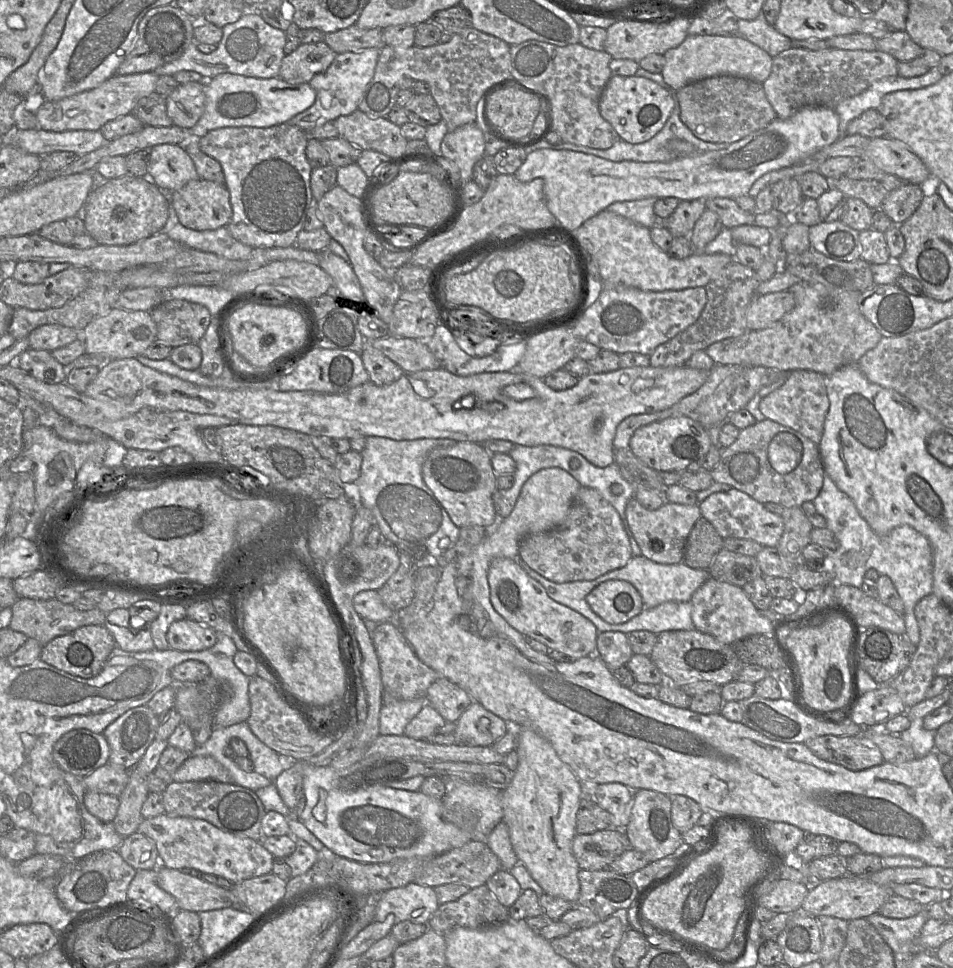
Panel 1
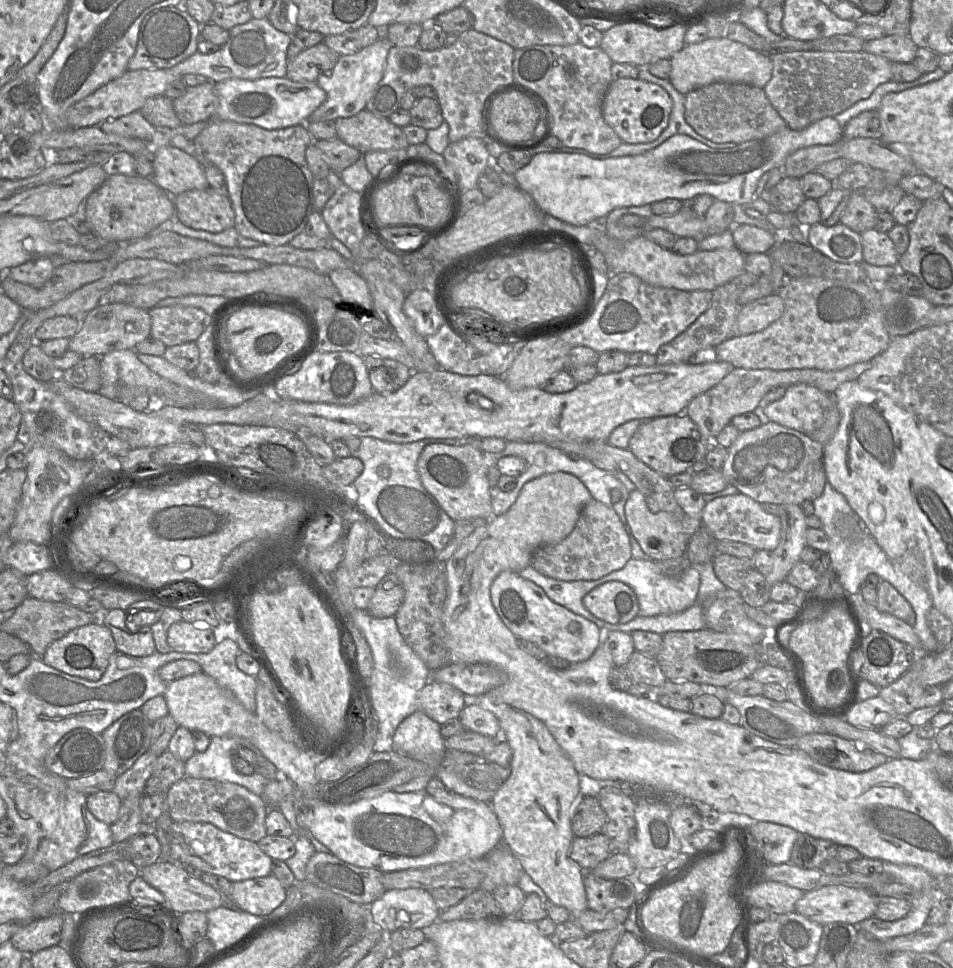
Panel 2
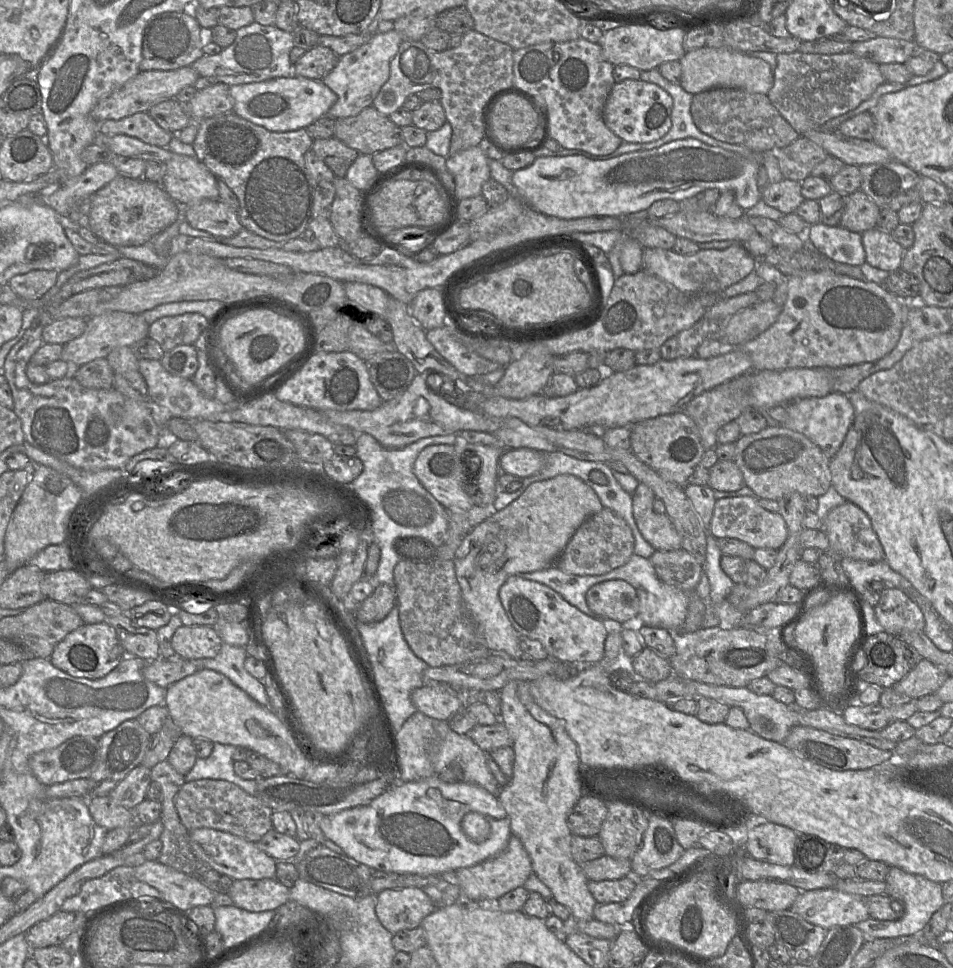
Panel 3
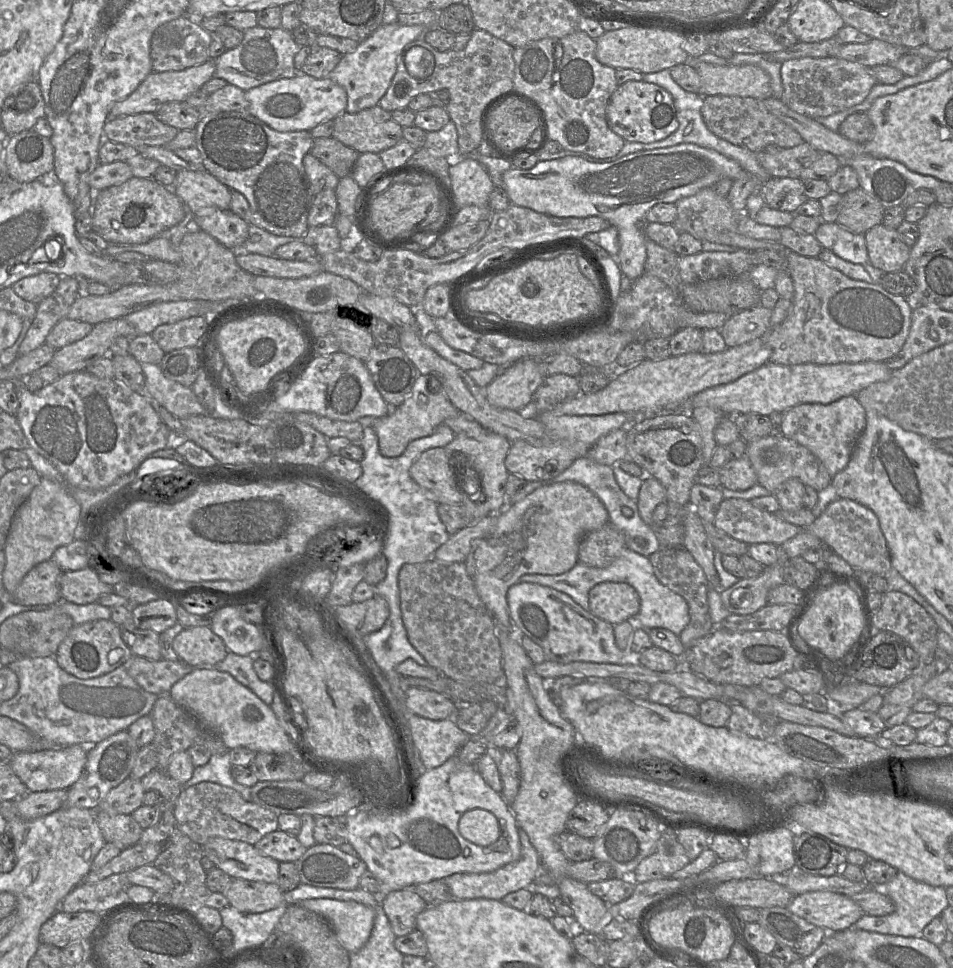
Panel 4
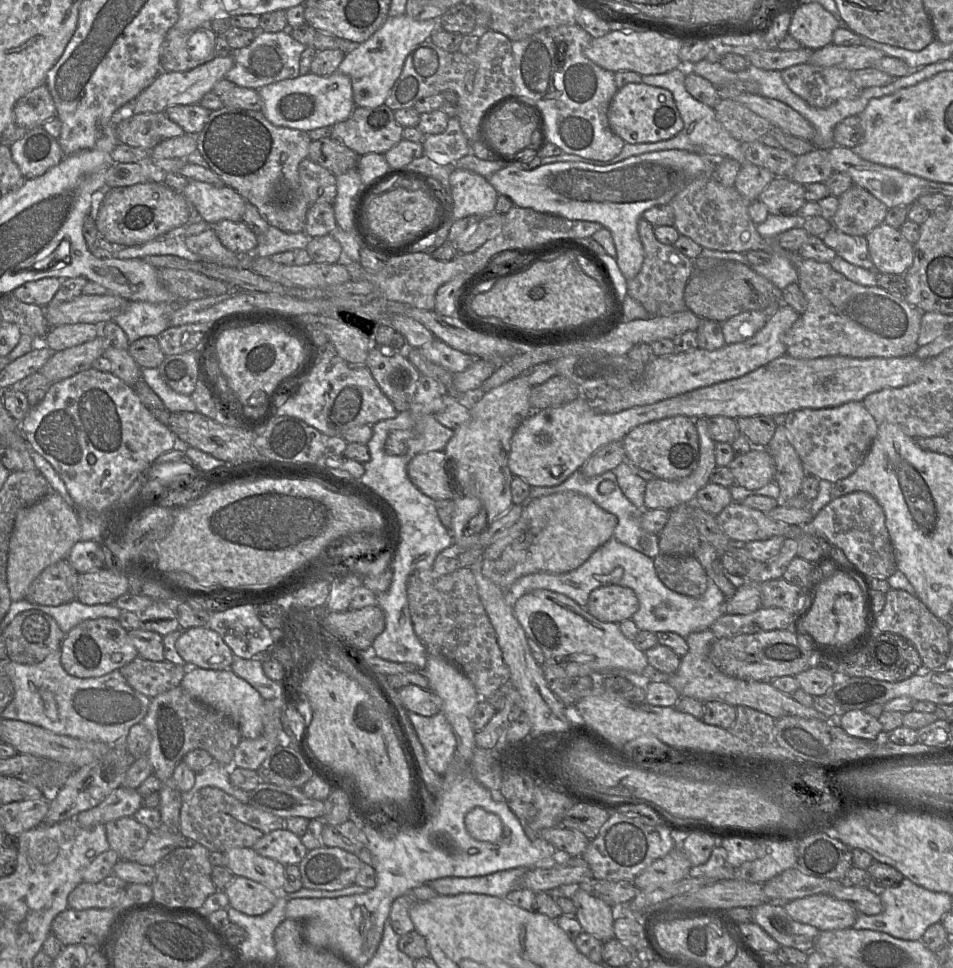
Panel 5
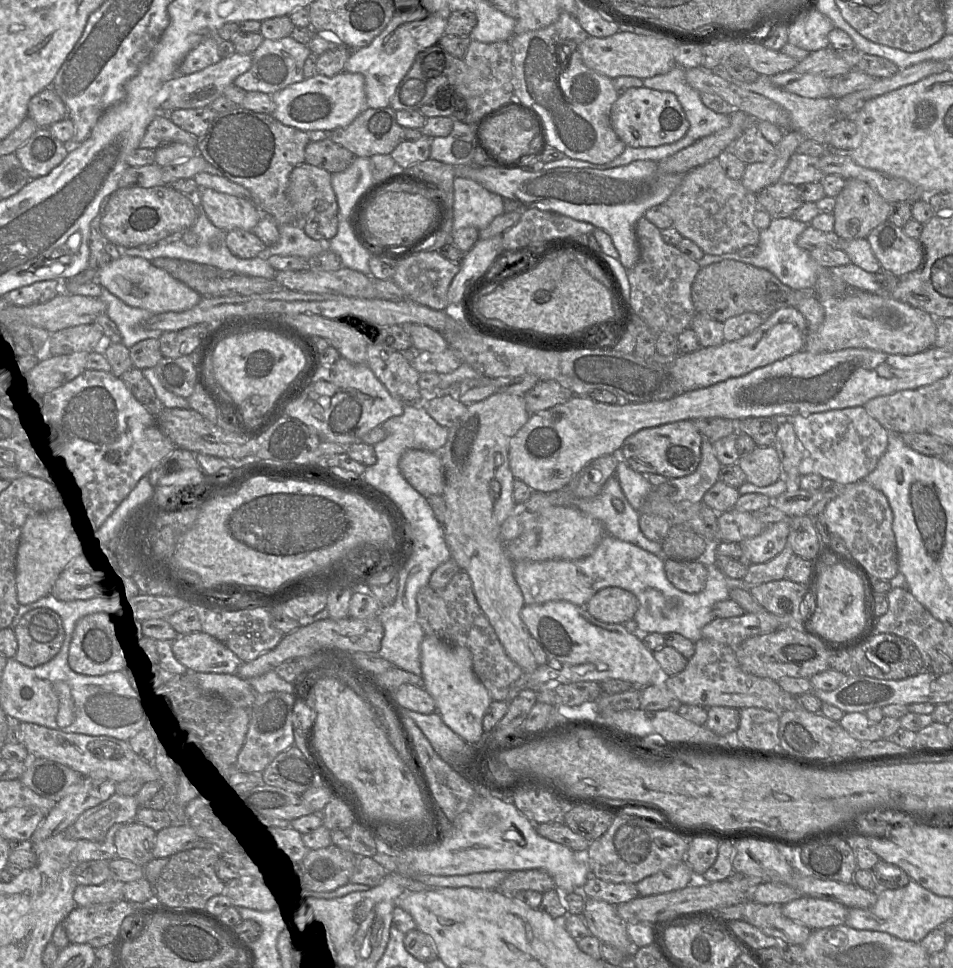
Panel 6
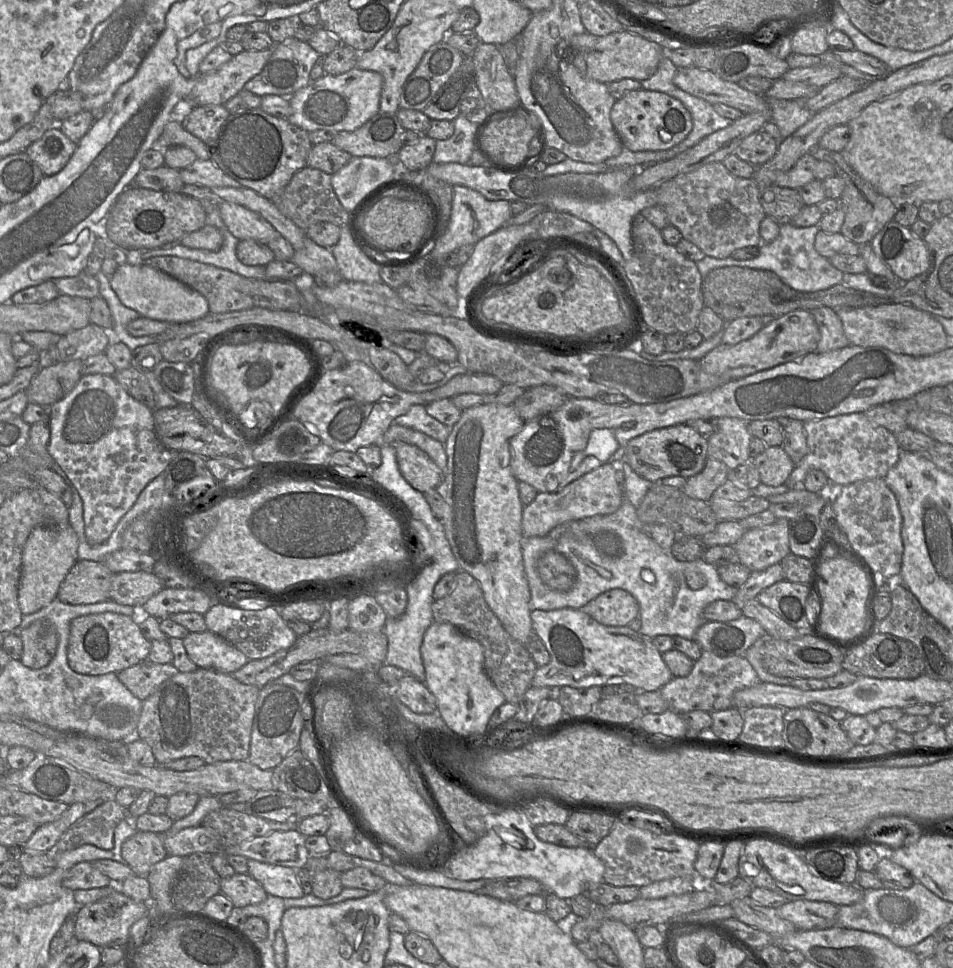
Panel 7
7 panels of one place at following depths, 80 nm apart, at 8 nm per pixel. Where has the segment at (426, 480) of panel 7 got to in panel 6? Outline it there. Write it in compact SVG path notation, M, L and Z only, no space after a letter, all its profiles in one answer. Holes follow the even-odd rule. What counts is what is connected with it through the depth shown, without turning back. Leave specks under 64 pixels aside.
M409 449L401 456L399 469L407 482L424 497L443 495L444 468L438 452Z

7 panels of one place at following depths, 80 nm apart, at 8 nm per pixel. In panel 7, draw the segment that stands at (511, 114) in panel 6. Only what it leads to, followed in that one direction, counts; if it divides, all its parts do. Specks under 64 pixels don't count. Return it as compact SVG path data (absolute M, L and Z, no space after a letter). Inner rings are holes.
M528 111L528 117L513 115L494 121L485 129L481 146L499 163L518 167L528 158L534 124L539 126L539 119L532 111Z

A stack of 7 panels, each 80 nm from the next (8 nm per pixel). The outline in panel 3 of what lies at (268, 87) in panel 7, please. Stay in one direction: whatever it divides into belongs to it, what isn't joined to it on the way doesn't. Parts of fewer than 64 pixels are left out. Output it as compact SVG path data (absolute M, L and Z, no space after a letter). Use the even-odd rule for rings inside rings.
M253 22L236 30L235 41L215 55L203 55L191 67L200 75L214 77L229 86L261 82L272 78L291 78L294 74L290 51L295 46L292 33L275 25Z

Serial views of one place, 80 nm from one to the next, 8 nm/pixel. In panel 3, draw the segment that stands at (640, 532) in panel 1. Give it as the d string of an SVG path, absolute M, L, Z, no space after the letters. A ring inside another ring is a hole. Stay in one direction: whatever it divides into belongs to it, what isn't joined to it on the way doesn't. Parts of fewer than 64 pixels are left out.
M640 483L632 495L633 516L639 531L644 539L656 551L673 551L682 548L681 538L667 514L658 514L653 509L656 497L653 490L645 484Z

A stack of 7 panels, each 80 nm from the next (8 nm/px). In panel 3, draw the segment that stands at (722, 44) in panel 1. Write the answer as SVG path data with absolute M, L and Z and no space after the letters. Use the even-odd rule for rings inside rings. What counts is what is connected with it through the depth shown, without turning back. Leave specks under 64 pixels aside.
M705 45L687 50L679 61L682 67L680 85L691 94L714 88L732 88L767 95L774 84L772 69L766 61L731 50L726 46L712 48Z

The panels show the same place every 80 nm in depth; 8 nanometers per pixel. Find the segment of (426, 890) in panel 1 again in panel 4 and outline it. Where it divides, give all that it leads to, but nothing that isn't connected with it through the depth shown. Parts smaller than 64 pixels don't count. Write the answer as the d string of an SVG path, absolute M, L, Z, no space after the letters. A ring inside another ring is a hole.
M413 889L393 891L382 900L381 905L396 936L415 930L416 917L428 907Z

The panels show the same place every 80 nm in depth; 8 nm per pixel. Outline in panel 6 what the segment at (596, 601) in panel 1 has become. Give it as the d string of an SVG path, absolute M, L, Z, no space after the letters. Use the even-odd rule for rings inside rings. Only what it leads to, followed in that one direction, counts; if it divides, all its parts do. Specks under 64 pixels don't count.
M606 587L599 590L585 607L595 619L607 624L623 624L632 620L638 608L637 597L619 587Z

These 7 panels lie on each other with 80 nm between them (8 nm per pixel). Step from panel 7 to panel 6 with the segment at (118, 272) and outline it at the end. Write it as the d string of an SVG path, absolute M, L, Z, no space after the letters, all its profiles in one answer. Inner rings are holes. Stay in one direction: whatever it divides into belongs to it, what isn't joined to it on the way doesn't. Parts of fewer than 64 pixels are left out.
M122 256L112 259L98 267L96 281L125 304L146 309L153 314L188 310L201 300L198 292L141 257Z

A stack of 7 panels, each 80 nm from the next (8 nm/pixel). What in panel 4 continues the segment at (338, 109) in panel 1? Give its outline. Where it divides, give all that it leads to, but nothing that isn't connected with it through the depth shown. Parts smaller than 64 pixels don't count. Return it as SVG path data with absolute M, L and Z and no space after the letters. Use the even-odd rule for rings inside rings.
M398 22L382 24L369 37L360 42L353 52L342 55L329 78L346 90L346 112L358 113L378 105L396 73L397 57L407 44L422 39L426 29L421 25L402 25Z

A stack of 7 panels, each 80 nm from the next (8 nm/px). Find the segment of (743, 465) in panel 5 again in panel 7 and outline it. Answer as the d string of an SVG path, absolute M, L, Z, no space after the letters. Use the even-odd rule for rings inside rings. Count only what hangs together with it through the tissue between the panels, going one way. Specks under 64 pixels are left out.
M782 446L767 447L750 461L758 470L761 483L767 486L787 483L796 466Z

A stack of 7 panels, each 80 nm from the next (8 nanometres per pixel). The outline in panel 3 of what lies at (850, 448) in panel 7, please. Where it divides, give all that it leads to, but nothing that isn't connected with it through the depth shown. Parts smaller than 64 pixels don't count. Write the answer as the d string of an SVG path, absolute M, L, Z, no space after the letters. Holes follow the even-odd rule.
M831 392L824 397L797 399L786 405L787 418L783 424L787 429L802 433L818 445L831 459L840 449L854 419L854 408L846 394Z

